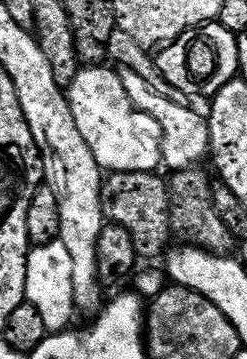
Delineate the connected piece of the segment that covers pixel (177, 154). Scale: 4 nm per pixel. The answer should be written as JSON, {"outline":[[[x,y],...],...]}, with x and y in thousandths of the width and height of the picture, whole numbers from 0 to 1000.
{"outline":[[[518,187],[482,198],[490,237],[506,237],[506,259],[522,259],[522,281],[538,281],[538,292],[559,309],[603,315],[603,326],[619,326],[619,337],[636,337],[636,348],[652,348],[652,370],[660,373],[660,448],[656,462],[680,465],[692,476],[741,476],[769,454],[806,454],[818,443],[842,440],[854,418],[854,373],[846,370],[846,348],[826,323],[806,323],[773,298],[725,287],[721,273],[688,276],[664,265],[640,265],[615,242],[595,240],[595,228],[538,203],[538,192]]]}

